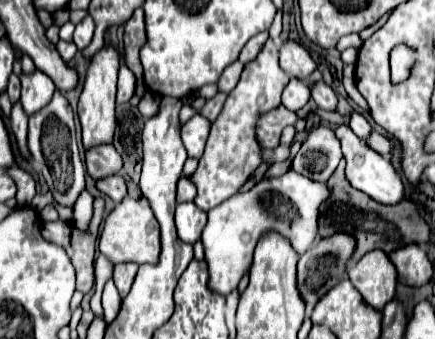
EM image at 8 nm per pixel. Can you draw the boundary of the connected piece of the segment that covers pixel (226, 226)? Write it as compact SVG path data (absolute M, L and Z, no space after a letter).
M287 170L283 176L263 180L255 184L249 192L235 194L221 206L209 210L209 220L203 228L201 240L205 246L205 260L209 264L211 290L227 296L233 288L237 288L241 276L249 272L249 262L253 260L257 240L267 230L285 234L297 254L303 254L317 236L317 218L327 198L327 184L313 182L297 174L295 170Z

